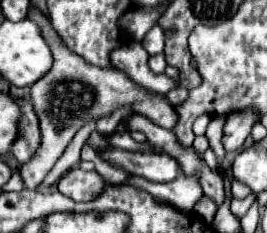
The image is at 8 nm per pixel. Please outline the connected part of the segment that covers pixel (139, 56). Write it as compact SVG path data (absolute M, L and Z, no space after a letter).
M127 43L125 47L121 45L119 49L111 51L111 65L113 69L125 71L127 77L131 77L131 81L135 81L137 85L151 89L155 93L167 93L175 87L175 83L167 77L167 75L157 75L149 69L147 63L147 53L141 47L141 43Z

